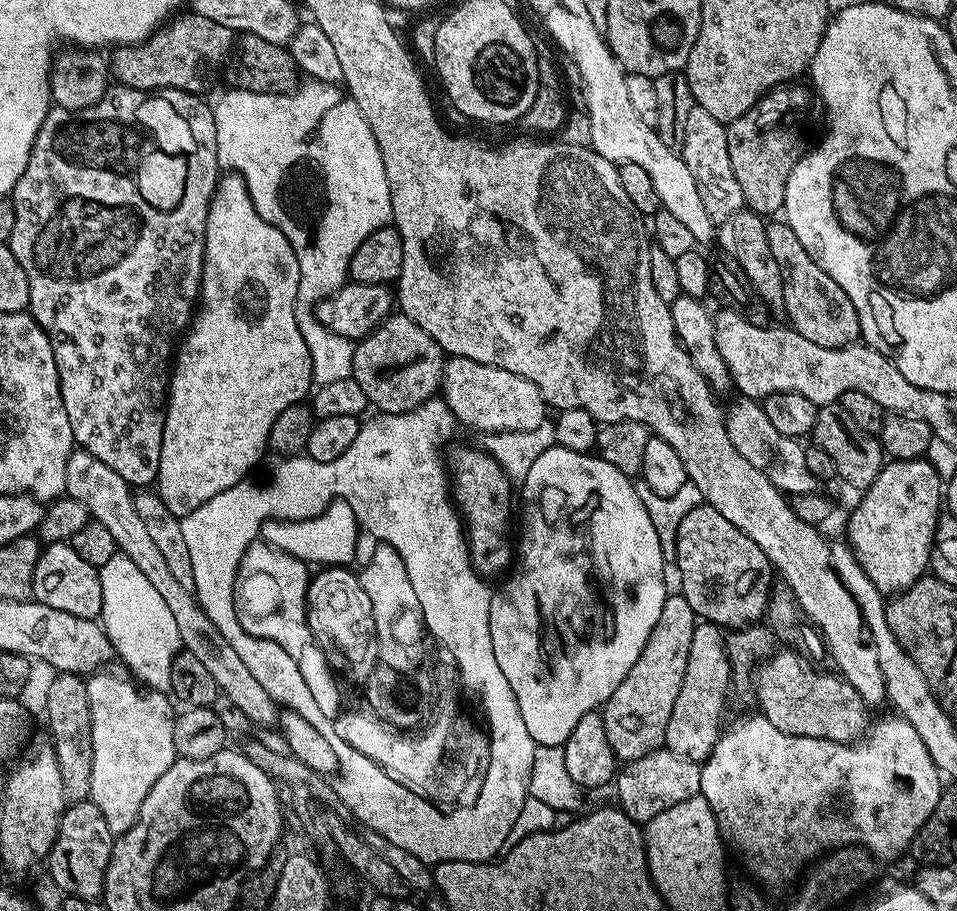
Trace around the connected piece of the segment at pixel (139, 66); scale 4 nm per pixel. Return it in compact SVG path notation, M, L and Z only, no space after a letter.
M184 11L173 15L168 23L163 24L152 36L147 36L142 43L120 46L111 53L110 72L117 85L137 88L143 92L173 88L183 92L203 93L208 80L214 79L216 71L219 68L221 71L233 55L234 33L211 18L202 18L202 14Z

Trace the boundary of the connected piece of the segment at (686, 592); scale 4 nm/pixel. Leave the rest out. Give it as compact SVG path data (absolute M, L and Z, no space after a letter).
M699 504L697 508L690 510L690 514L686 514L686 518L682 518L682 526L678 526L676 535L674 567L680 571L679 595L690 602L690 610L694 610L701 621L731 630L743 628L745 624L755 624L767 613L768 596L772 593L774 583L772 563L749 536L742 534L742 530L738 530L734 522L726 522L726 518L722 518L722 514L714 510L714 506Z

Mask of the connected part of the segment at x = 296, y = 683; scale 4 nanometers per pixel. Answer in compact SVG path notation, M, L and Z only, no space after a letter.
M280 472L280 484L268 480L260 488L252 488L252 512L248 512L248 484L241 480L230 490L214 494L210 502L202 502L198 510L186 514L180 521L182 535L190 550L190 559L194 566L194 593L197 603L214 622L222 636L230 642L231 649L242 658L243 664L258 678L263 689L270 694L281 709L297 712L326 738L326 742L336 744L330 724L326 724L326 712L317 703L312 687L305 679L305 673L298 672L298 666L278 642L259 640L256 636L246 634L236 617L234 598L237 596L236 576L242 562L244 551L259 537L260 527L269 518L285 521L295 519L294 496L304 499L303 515L311 517L320 515L323 508L312 508L312 472Z

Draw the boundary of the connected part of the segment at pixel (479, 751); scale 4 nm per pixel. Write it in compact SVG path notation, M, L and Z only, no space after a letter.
M436 544L436 556L408 556L406 570L410 574L410 582L414 585L414 594L418 594L418 602L422 606L425 629L441 645L449 647L457 658L459 683L464 684L472 692L477 692L479 703L482 705L484 717L482 722L474 722L468 730L466 740L466 756L468 766L458 772L466 774L468 786L472 786L482 798L473 811L463 812L451 819L443 819L436 812L434 804L430 804L424 794L414 790L412 794L406 790L394 789L388 778L378 772L372 764L361 760L351 751L337 747L336 754L340 767L340 781L335 781L334 791L344 804L365 824L365 829L382 834L394 846L402 846L402 850L410 850L418 858L426 862L441 860L474 860L488 862L496 855L496 851L510 833L510 828L518 819L522 804L528 795L530 782L533 742L530 730L526 730L526 722L522 722L522 710L518 710L518 702L514 698L514 690L510 690L510 682L506 682L506 674L498 670L498 658L494 658L494 646L490 634L490 614L492 613L493 589L488 589L489 581L476 571L472 559L468 557L468 545L460 548L460 544Z

